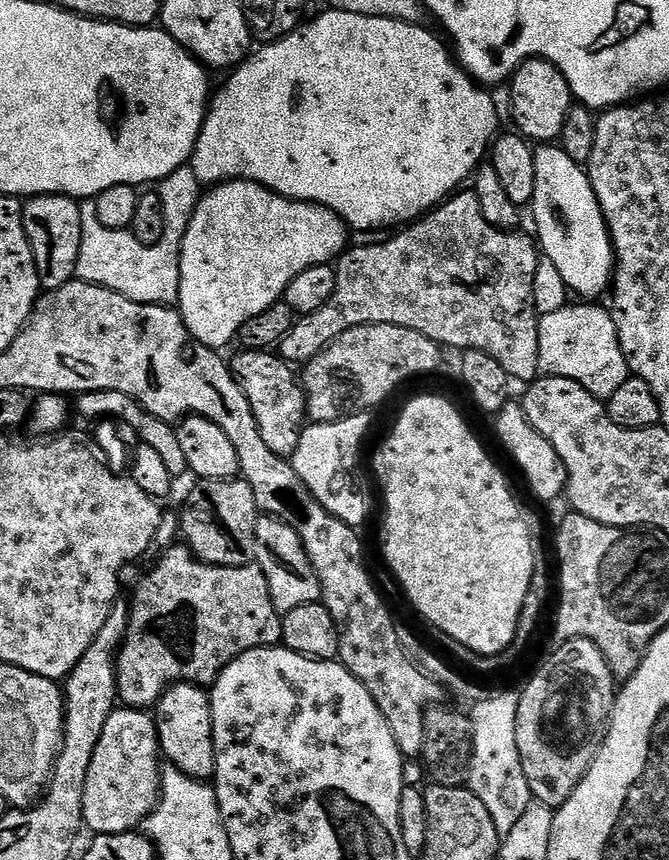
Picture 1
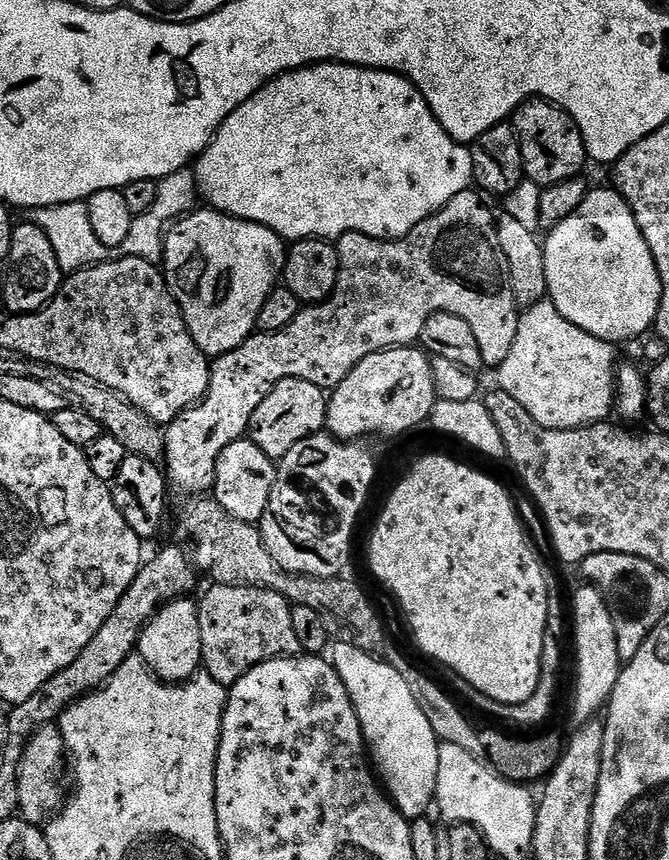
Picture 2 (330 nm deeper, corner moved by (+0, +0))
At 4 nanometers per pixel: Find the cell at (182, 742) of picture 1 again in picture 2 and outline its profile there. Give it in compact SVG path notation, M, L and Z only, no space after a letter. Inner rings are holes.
M181 598L163 604L142 630L138 654L166 684L183 684L201 671L204 663L202 630L198 630L198 604L195 599Z

